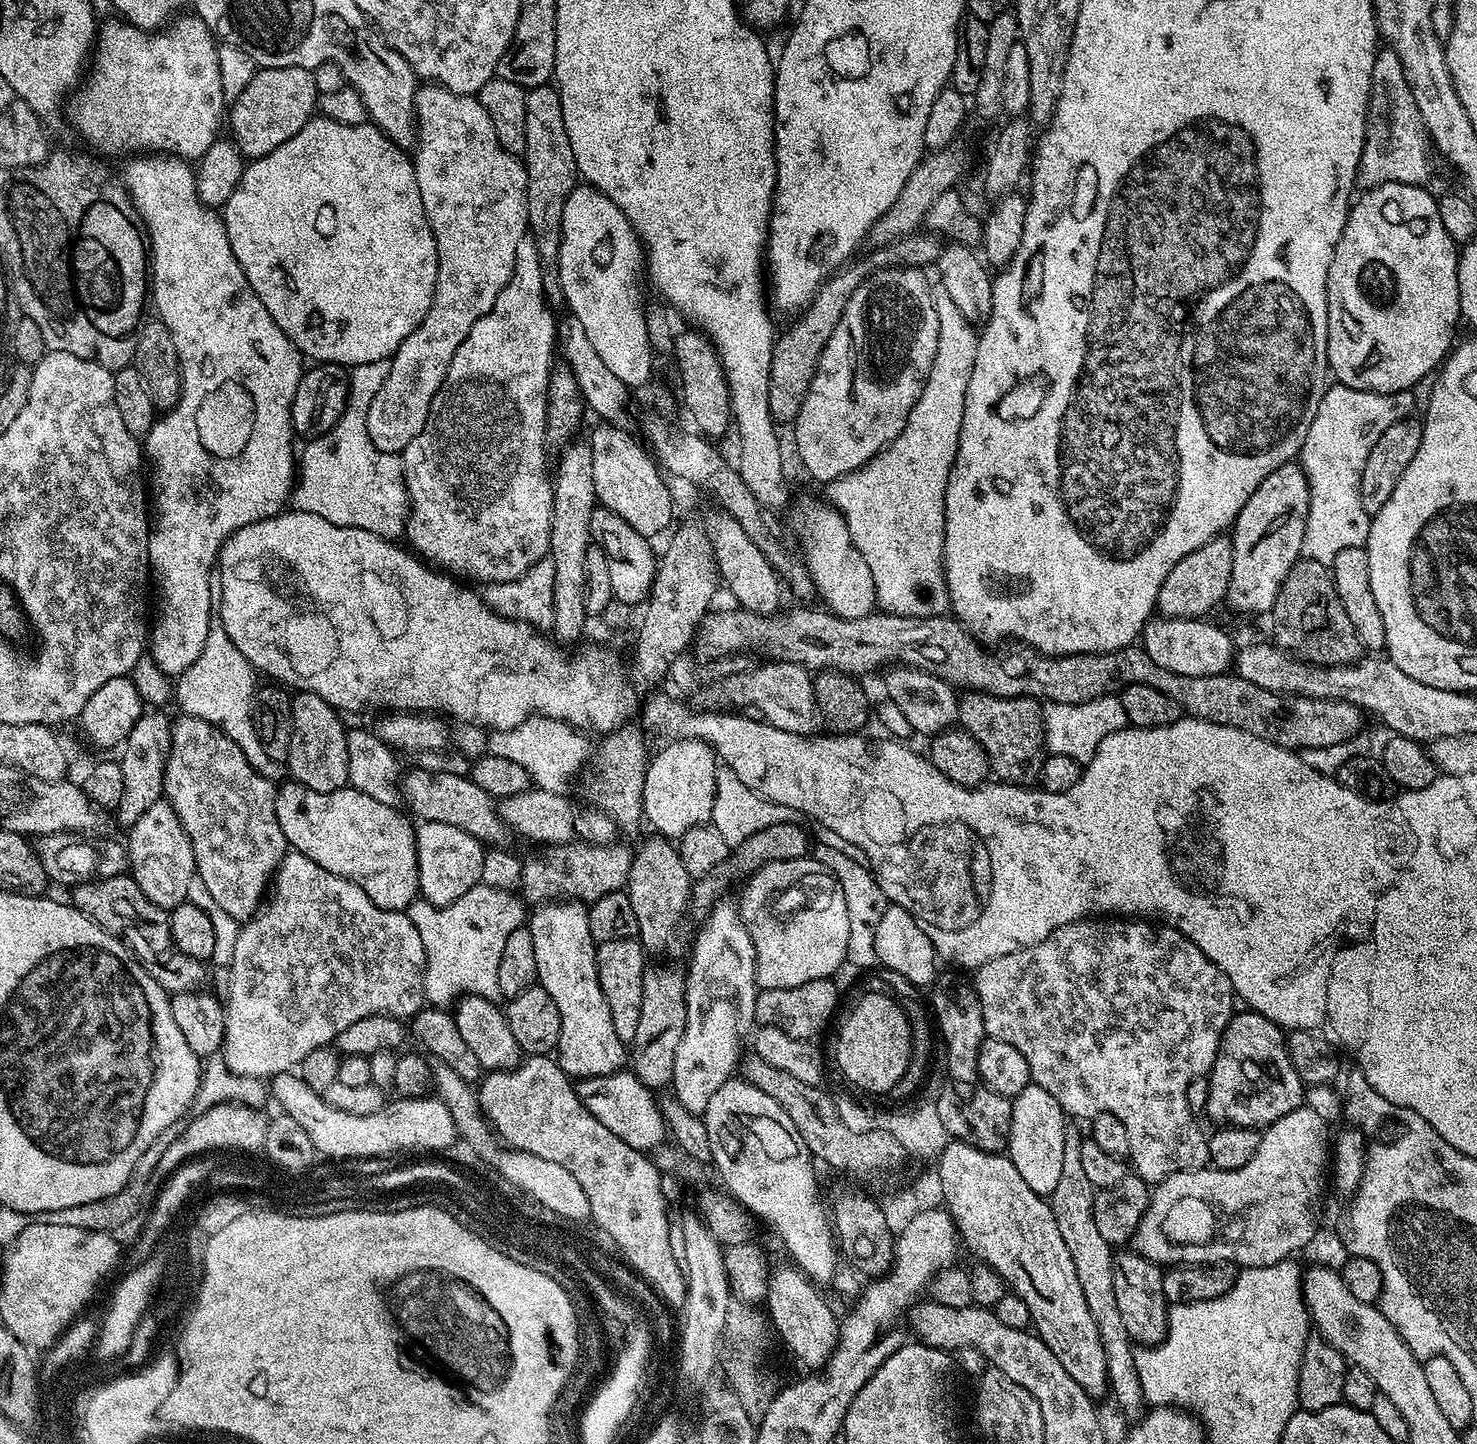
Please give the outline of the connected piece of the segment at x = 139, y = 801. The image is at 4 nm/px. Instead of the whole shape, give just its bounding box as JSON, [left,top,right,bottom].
[114,710,173,826]

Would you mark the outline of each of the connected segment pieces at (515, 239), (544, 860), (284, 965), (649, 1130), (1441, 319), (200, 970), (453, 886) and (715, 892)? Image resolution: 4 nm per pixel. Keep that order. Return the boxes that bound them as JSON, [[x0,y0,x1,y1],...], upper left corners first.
[[368,83,528,454],[519,843,634,906],[222,850,426,1078],[576,1070,666,1154],[1328,184,1461,392],[71,875,205,994],[416,821,485,908],[690,822,810,918]]

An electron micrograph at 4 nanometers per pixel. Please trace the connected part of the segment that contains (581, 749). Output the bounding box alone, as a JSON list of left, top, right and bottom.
[487,715,592,793]

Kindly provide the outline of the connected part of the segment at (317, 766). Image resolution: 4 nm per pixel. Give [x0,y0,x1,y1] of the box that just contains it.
[286,691,348,792]

